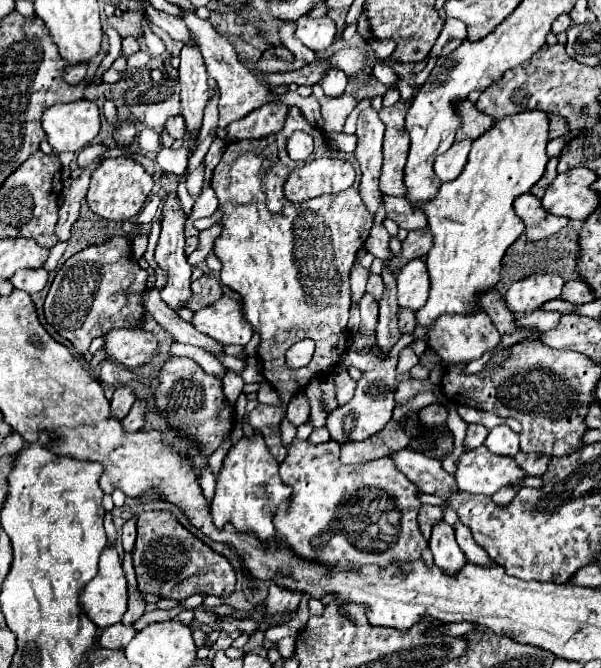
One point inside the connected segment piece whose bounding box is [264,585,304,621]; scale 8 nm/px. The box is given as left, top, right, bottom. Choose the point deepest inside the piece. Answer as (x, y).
(279, 601)

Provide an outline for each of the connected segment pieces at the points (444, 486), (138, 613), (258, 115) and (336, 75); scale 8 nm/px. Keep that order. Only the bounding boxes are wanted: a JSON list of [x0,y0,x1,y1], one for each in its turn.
[[390,447,458,499],[122,553,146,627],[226,103,288,143],[320,67,348,97]]

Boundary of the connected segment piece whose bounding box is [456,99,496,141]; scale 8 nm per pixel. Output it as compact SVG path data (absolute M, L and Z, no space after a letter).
M468 99L460 103L460 115L462 115L462 127L456 133L456 141L464 139L474 141L476 137L482 137L496 123L494 117L480 113Z

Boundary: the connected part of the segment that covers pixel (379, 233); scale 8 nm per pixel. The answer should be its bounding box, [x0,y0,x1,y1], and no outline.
[366,225,392,261]

